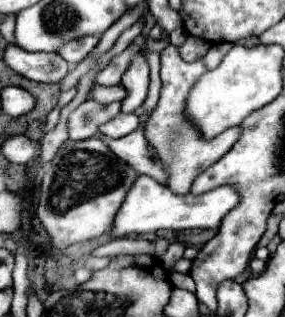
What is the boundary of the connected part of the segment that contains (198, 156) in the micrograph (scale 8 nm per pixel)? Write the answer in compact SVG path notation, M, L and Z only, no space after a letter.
M221 43L221 45L213 45L205 57L187 63L181 59L179 51L175 45L169 45L161 51L161 97L159 103L151 115L151 119L145 125L145 137L147 141L157 149L159 157L161 157L161 165L167 173L167 187L177 193L177 195L187 195L191 189L193 179L203 173L209 165L213 165L215 161L219 161L227 149L231 149L231 145L235 143L235 137L239 137L239 127L235 129L227 129L225 133L221 133L219 137L207 141L199 135L199 131L187 123L183 109L185 109L185 99L189 89L193 87L193 83L209 69L217 67L221 63L221 59L227 55L227 51L231 49L231 43Z

